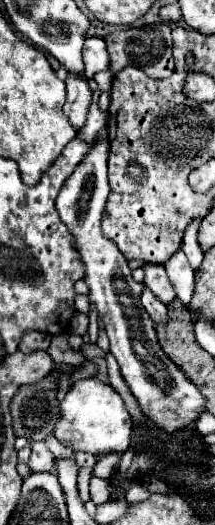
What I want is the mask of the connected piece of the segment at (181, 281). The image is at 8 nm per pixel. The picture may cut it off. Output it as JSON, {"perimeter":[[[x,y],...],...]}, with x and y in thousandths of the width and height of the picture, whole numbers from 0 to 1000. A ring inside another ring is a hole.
{"perimeter":[[[833,474],[777,501],[767,501],[767,512],[777,512],[777,524],[795,531],[795,539],[814,543],[823,550],[823,566],[833,573],[888,592],[879,577],[888,577],[888,566],[907,558],[907,524],[879,509],[879,497],[860,490],[860,482]]]}

